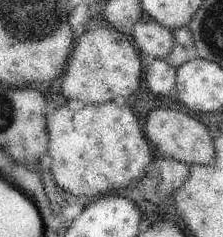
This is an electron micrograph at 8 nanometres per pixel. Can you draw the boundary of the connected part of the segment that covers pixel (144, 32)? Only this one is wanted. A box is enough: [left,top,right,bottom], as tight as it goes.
[127,20,176,59]

